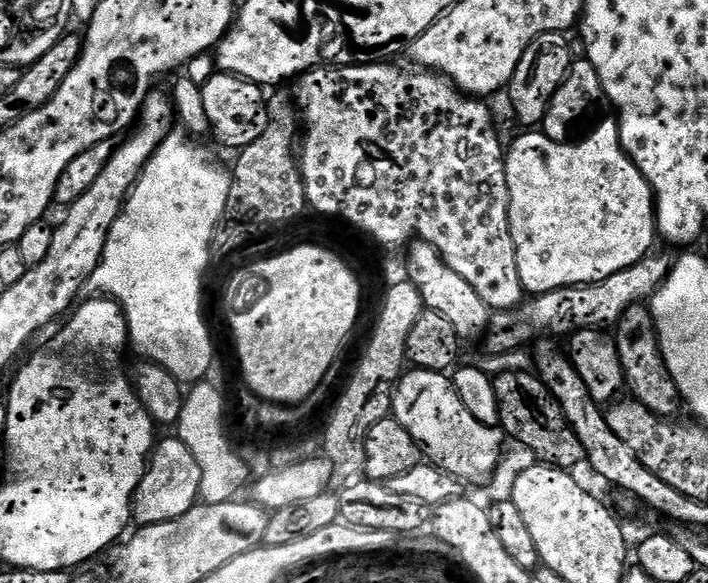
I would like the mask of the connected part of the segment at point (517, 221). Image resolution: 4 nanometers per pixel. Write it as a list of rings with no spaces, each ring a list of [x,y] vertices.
[[[615,119],[604,120],[594,128],[579,142],[559,144],[546,138],[543,131],[528,130],[523,133],[525,136],[507,145],[504,165],[510,234],[518,254],[518,278],[522,278],[525,293],[602,282],[610,274],[618,274],[643,260],[653,251],[652,243],[658,240],[652,187],[620,145],[619,123]]]

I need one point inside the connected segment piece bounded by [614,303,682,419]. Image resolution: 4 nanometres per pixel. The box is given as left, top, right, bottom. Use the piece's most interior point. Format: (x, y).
(646, 376)

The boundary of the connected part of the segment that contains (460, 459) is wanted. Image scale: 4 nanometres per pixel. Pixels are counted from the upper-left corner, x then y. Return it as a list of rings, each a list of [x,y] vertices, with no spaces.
[[[405,371],[392,394],[391,415],[420,445],[431,463],[461,482],[488,480],[500,464],[501,433],[478,422],[478,418],[462,406],[455,383],[445,373]]]

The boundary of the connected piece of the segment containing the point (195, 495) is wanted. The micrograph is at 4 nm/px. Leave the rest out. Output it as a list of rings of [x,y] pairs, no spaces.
[[[178,438],[164,440],[155,445],[144,469],[144,476],[132,500],[132,519],[137,525],[170,522],[182,518],[186,510],[200,500],[200,467],[187,446]]]

